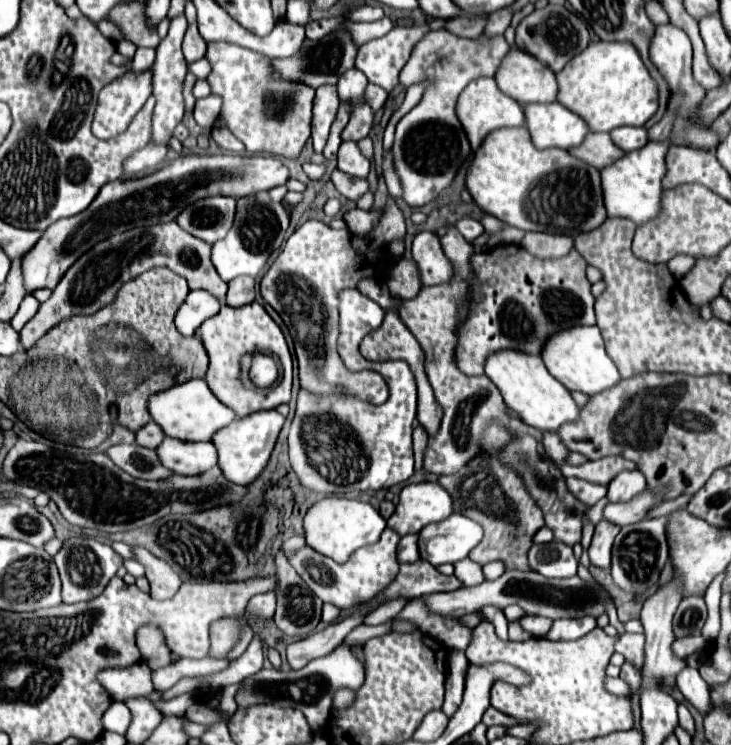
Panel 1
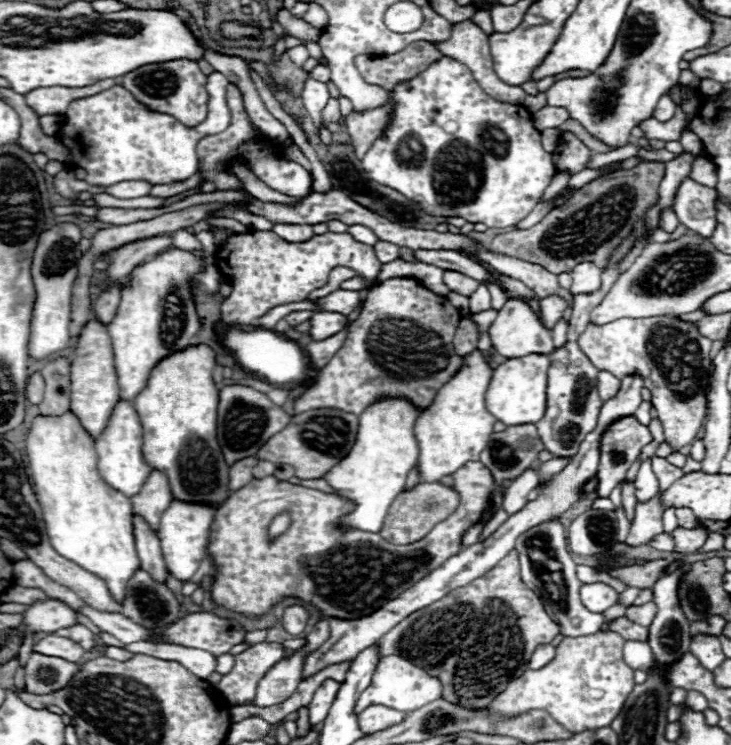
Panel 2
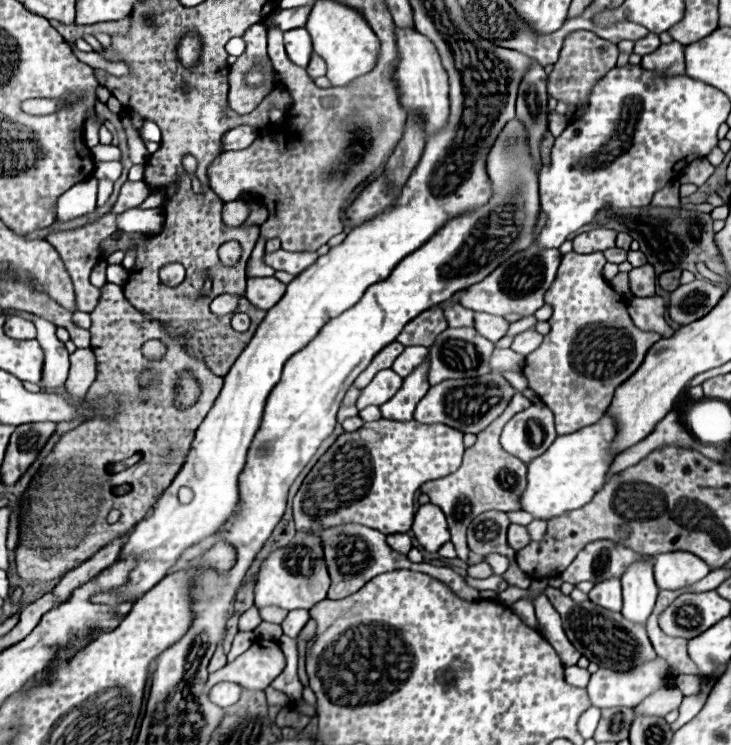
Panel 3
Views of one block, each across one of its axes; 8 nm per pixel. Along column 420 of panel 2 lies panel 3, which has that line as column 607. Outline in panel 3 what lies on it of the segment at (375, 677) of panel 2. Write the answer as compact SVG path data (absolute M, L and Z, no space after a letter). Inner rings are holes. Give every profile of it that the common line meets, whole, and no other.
M656 658L656 660L646 662L642 666L636 666L634 670L628 670L628 672L616 672L616 670L600 668L598 672L592 674L592 678L590 678L588 686L586 686L590 702L596 708L606 708L606 706L626 706L626 708L632 708L640 700L644 700L648 694L652 694L654 690L658 690L658 688L668 684L666 668L668 668L668 664L662 658Z

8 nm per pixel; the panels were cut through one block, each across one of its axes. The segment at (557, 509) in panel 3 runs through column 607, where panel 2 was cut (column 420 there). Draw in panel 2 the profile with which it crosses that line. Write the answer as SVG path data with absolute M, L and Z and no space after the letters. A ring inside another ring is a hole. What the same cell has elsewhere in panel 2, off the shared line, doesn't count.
M474 350L472 354L464 356L466 364L456 376L440 388L432 406L420 414L414 426L414 434L418 440L418 472L420 480L424 482L440 482L444 476L454 474L470 460L480 460L480 452L486 448L488 438L492 434L492 426L496 418L486 410L484 394L490 384L492 368L480 354Z

